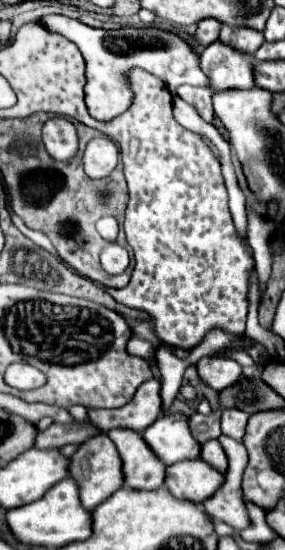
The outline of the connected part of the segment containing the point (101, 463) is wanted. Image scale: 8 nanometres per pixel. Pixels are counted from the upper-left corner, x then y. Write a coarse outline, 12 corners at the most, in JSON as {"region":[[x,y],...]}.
{"region":[[104,432],[72,454],[86,510],[122,486],[122,460]]}

